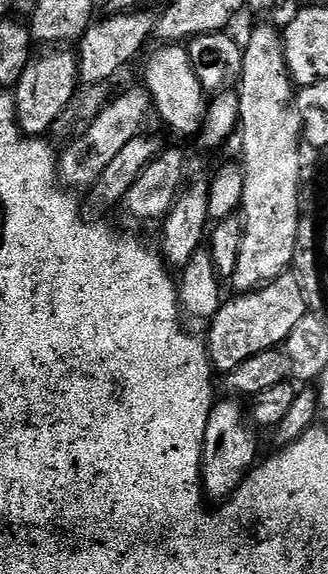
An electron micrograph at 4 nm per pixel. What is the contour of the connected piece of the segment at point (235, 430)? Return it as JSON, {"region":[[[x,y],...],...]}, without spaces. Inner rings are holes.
{"region":[[[238,399],[226,400],[230,401],[219,400],[215,404],[210,412],[208,427],[204,431],[202,492],[205,500],[210,503],[221,503],[228,500],[242,486],[243,479],[259,460],[258,441],[253,433],[255,430],[248,420],[248,413],[243,402]]]}

